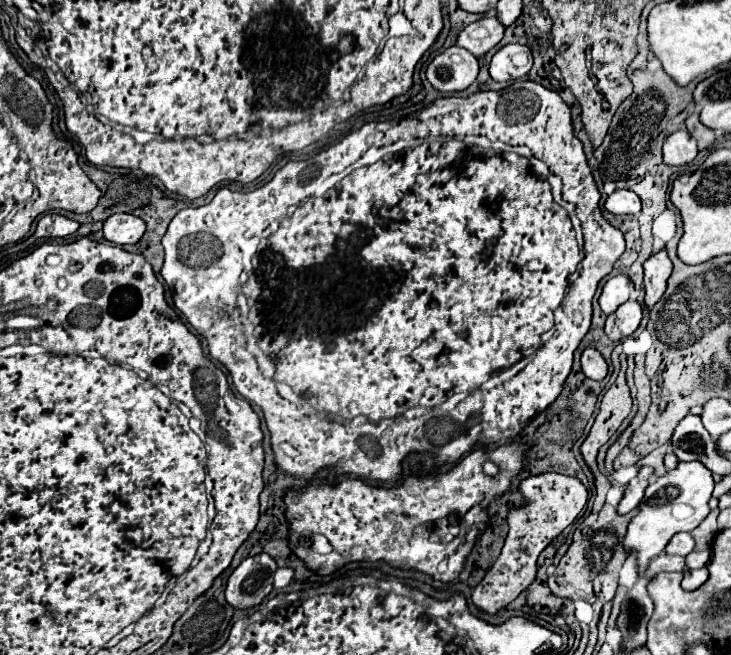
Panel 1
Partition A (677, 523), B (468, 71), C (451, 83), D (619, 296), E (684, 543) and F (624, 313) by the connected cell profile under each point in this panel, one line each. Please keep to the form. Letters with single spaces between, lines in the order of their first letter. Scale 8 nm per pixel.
A
B C
D
E
F

